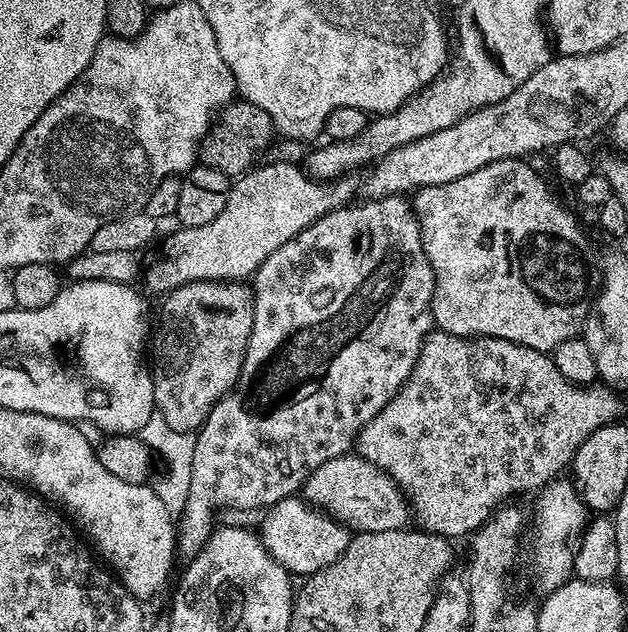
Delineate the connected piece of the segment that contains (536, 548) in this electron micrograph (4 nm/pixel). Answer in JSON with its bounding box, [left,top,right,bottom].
[527,480,591,596]

